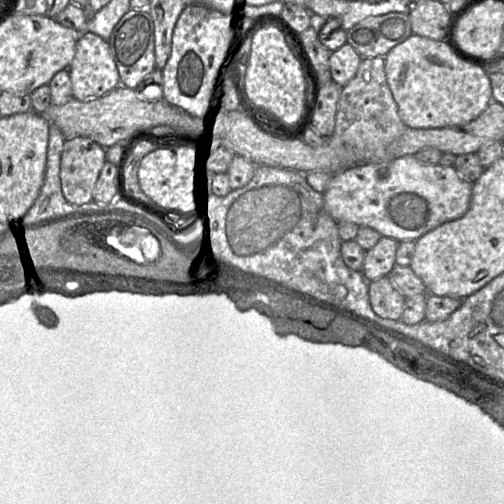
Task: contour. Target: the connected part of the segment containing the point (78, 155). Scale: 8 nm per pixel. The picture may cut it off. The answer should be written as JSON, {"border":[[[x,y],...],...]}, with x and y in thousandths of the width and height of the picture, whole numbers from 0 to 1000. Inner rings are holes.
{"border":[[[175,272],[129,282],[123,363],[129,391],[153,407],[196,401],[212,296]]]}

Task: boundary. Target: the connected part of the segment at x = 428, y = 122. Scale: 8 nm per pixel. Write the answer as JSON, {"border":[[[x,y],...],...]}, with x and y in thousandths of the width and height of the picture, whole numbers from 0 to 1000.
{"border":[[[817,67],[764,111],[764,145],[790,226],[812,254],[923,248],[948,234],[976,202],[966,139],[909,117],[877,79]]]}

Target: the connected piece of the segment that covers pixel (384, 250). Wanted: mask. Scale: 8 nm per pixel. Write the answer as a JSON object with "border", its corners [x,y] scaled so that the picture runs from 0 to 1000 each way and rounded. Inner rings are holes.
{"border":[[[758,468],[754,476],[724,502],[718,542],[728,558],[768,548],[780,534],[792,482],[786,474]]]}

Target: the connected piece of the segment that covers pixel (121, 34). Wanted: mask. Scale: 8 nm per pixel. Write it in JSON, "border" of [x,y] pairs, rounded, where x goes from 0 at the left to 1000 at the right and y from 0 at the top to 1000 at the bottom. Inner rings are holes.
{"border":[[[284,12],[250,24],[226,54],[214,85],[240,151],[240,169],[274,177],[286,155],[310,135],[308,50],[300,14]]]}

